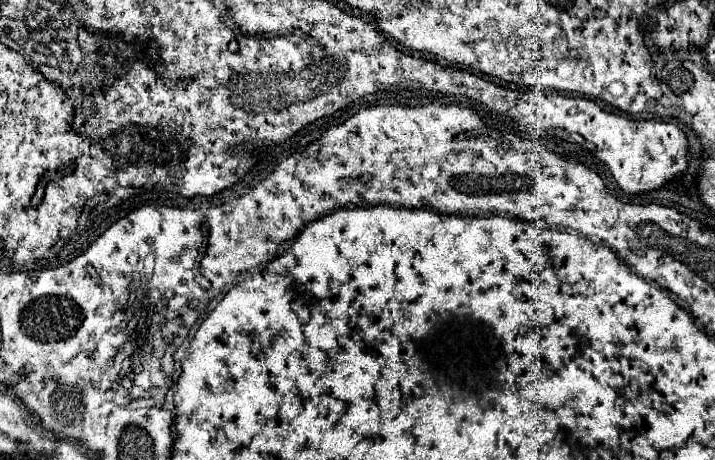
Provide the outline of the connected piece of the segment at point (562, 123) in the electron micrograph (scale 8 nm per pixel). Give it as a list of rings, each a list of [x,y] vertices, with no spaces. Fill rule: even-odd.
[[[532,90],[532,100],[536,100],[536,108],[548,116],[548,124],[566,132],[566,142],[582,144],[588,150],[596,148],[596,158],[608,166],[614,180],[626,194],[658,190],[668,180],[680,176],[688,166],[688,140],[676,124],[610,114],[588,98],[568,97],[556,92],[546,94]]]

